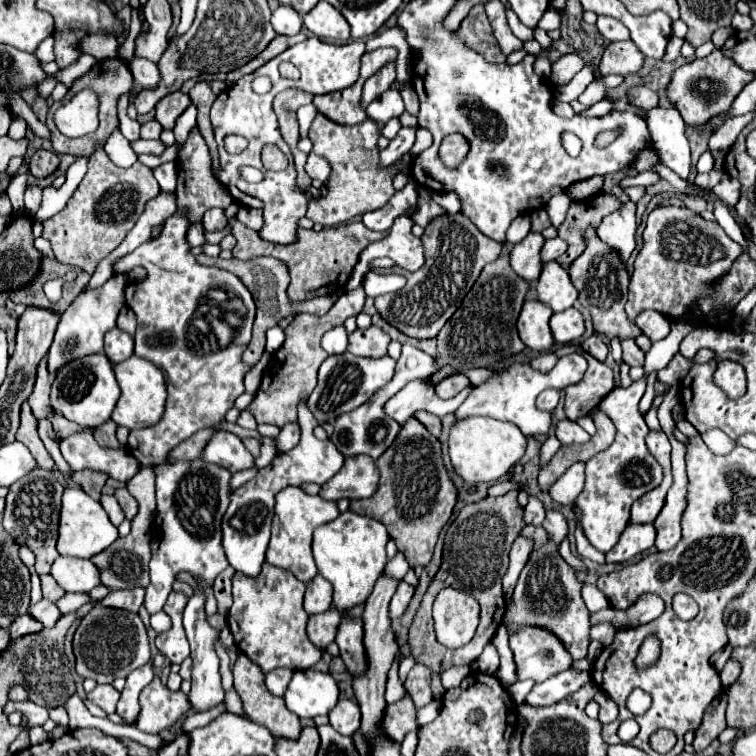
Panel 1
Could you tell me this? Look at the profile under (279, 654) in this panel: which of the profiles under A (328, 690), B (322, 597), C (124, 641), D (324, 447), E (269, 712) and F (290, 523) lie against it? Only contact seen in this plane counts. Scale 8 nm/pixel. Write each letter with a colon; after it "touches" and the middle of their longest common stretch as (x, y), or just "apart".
A: touches (304, 669)
B: touches (303, 600)
C: apart
D: touches (249, 575)
E: touches (253, 661)
F: touches (287, 570)

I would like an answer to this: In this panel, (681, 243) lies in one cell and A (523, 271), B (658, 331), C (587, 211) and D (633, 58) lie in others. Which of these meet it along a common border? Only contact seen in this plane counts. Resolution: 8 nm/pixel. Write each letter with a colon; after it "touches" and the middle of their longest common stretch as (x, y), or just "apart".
A: apart
B: touches (651, 309)
C: apart
D: apart

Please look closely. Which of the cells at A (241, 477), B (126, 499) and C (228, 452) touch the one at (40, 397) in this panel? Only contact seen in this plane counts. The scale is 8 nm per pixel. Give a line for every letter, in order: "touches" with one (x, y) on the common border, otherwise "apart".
A: apart
B: apart
C: apart

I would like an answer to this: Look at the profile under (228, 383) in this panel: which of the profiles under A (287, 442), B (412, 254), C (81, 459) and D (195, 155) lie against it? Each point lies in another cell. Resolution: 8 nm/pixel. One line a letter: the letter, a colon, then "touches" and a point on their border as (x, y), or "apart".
A: apart
B: apart
C: touches (133, 456)
D: touches (185, 216)

